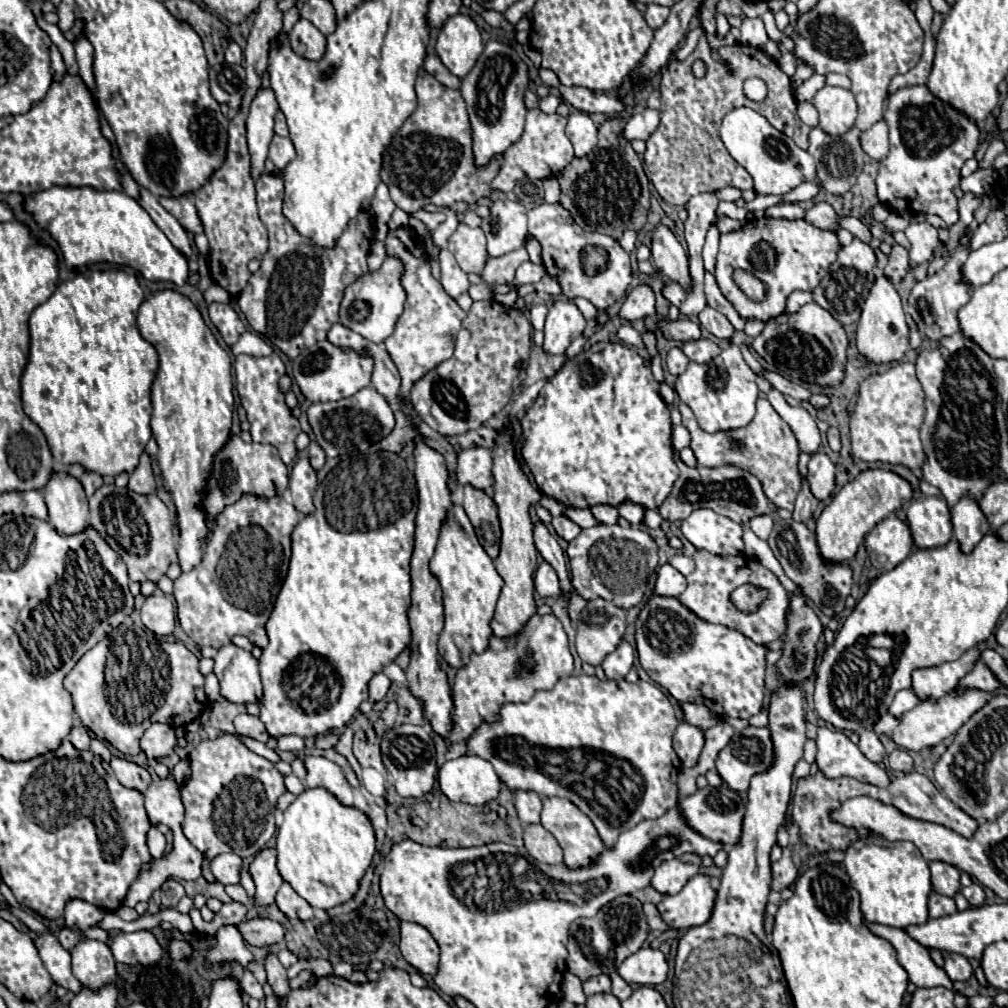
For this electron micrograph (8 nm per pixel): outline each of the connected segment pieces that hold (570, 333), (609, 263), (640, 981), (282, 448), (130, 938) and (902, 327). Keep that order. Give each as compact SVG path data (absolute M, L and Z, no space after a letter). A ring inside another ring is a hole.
M557 301L545 319L545 341L543 351L551 355L563 355L573 339L577 339L585 329L585 317L569 301Z
M541 203L539 207L531 209L529 211L529 233L535 239L539 239L541 247L543 247L543 267L551 277L555 277L559 281L561 293L565 297L569 297L569 299L585 297L599 311L605 311L607 307L611 307L617 299L621 299L625 295L625 291L631 283L629 255L623 251L623 247L613 237L585 231L577 223L573 223L571 213L567 213L565 207L561 207L561 203Z
M641 947L619 965L617 973L629 985L659 985L667 979L667 961L659 949Z
M271 353L269 357L251 357L251 355L239 355L235 359L235 387L241 399L243 409L247 411L247 419L251 423L251 437L257 443L269 443L279 449L281 461L285 465L291 465L297 449L295 449L295 437L301 433L299 421L291 415L289 407L285 405L285 395L279 391L279 377L285 373L283 361Z
M147 929L135 933L115 933L109 941L109 947L115 961L131 967L155 965L163 955L163 949L157 943L155 935Z
M885 275L877 277L875 285L869 291L869 297L865 299L861 319L857 323L857 337L855 339L857 339L859 353L875 365L901 361L909 349L909 327L905 323L903 305L901 305L899 293L895 291L893 283L889 283L889 279L885 279Z

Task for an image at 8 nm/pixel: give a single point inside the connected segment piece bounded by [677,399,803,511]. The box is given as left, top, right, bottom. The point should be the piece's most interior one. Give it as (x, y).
(767, 448)

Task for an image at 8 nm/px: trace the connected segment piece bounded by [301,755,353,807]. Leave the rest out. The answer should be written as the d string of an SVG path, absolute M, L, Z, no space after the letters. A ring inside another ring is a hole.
M301 757L307 765L307 787L323 787L331 795L335 795L343 805L353 807L353 789L341 773L341 767L325 757Z

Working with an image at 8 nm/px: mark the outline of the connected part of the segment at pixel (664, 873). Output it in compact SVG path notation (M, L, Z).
M681 855L671 861L663 861L651 879L651 885L663 895L675 895L681 887L699 873L701 857L699 855Z

